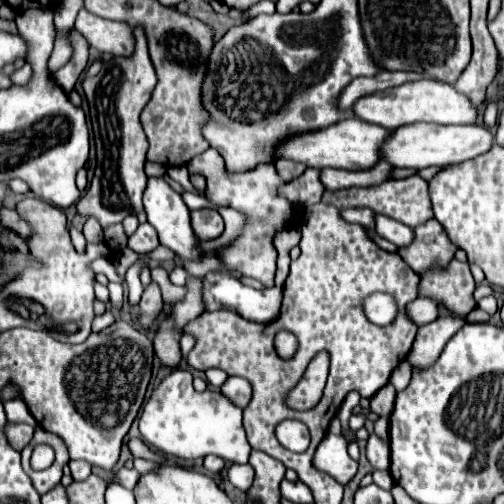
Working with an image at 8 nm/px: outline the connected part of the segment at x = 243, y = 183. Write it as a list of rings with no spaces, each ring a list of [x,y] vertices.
[[[208,148],[206,152],[202,152],[200,156],[196,156],[188,162],[188,170],[200,172],[206,176],[206,180],[208,180],[206,198],[208,200],[212,200],[218,206],[230,206],[230,208],[248,212],[248,228],[244,228],[240,240],[236,240],[236,244],[232,244],[232,248],[228,248],[228,252],[220,252],[220,260],[226,262],[230,268],[240,270],[244,276],[260,280],[268,288],[274,286],[276,248],[272,246],[272,236],[288,224],[288,216],[292,216],[292,212],[296,208],[288,200],[276,196],[276,186],[282,184],[282,180],[276,174],[275,164],[259,164],[254,170],[228,173],[222,156],[214,148]]]

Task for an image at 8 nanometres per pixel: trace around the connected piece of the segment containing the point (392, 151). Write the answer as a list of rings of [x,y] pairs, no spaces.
[[[410,124],[396,130],[396,136],[388,142],[388,162],[396,168],[428,168],[446,166],[464,160],[472,160],[488,152],[494,144],[494,134],[484,124],[470,126],[440,126],[440,124]]]

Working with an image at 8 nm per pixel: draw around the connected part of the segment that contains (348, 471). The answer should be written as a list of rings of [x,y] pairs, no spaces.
[[[330,432],[324,436],[320,446],[316,448],[314,464],[316,468],[328,472],[332,478],[340,480],[340,484],[350,482],[358,468],[358,462],[352,460],[348,454],[346,438],[330,434]]]

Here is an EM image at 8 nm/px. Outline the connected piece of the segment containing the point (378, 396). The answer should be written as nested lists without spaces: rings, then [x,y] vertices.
[[[386,384],[384,388],[380,388],[372,398],[372,412],[378,414],[378,416],[390,416],[392,412],[392,404],[394,404],[394,396],[396,396],[396,390],[392,384]]]

